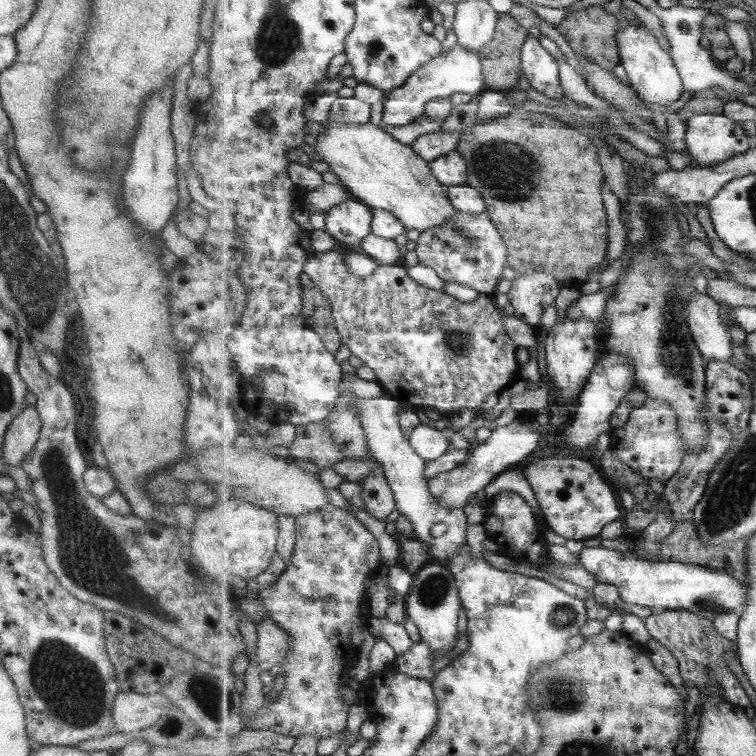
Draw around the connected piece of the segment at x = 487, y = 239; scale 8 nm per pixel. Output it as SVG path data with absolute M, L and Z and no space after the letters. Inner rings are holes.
M456 211L454 218L445 226L436 226L420 233L416 244L419 263L433 268L443 281L468 286L478 294L497 294L497 284L508 266L510 250L488 212L469 214Z

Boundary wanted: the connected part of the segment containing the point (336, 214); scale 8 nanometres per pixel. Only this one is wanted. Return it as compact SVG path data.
M351 198L327 211L326 230L341 243L342 248L362 252L360 244L372 233L372 209L356 198Z

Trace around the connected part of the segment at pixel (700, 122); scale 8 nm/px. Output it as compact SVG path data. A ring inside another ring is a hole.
M699 114L692 116L687 124L686 131L686 152L677 153L673 151L671 147L665 145L668 148L668 156L666 156L667 162L670 164L670 168L683 170L690 166L698 167L711 167L722 163L724 160L733 158L738 154L747 152L749 149L755 146L755 143L751 141L751 138L745 134L745 130L741 128L740 122L735 122L723 114Z

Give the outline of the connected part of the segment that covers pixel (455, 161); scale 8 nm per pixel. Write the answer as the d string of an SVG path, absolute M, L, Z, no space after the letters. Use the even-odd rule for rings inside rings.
M457 150L434 160L430 163L430 167L441 184L446 186L468 184L468 164Z

